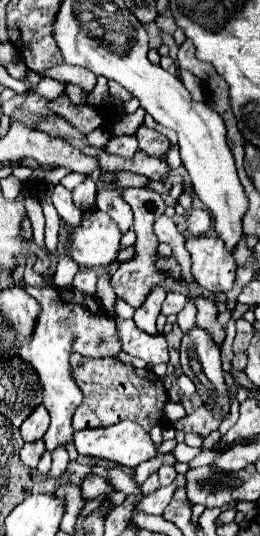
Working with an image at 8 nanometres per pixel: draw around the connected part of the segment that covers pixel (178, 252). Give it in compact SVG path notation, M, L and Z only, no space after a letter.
M163 214L155 220L153 232L159 238L159 242L169 242L173 246L173 258L177 258L177 262L181 264L185 272L185 282L193 284L193 278L189 276L189 252L185 252L185 236L177 230L175 222Z

